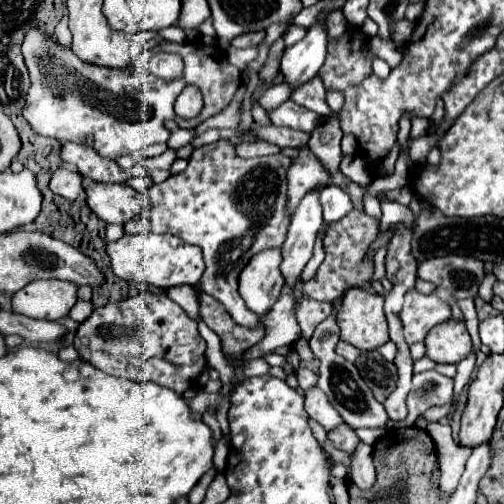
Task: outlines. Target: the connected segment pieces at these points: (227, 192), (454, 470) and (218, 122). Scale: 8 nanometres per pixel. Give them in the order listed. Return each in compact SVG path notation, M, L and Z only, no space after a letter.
M219 139L195 149L185 171L171 175L159 185L151 185L145 193L151 205L151 231L171 233L201 247L207 269L199 285L205 293L221 301L241 325L257 323L257 315L247 309L237 291L241 269L255 253L279 247L287 239L287 225L291 223L291 215L287 213L287 169L291 161L283 153L243 159L235 153L231 141Z
M431 423L429 425L429 431L431 431L431 437L433 441L437 443L439 451L441 451L441 481L439 481L439 493L441 497L449 497L461 475L463 475L463 465L467 463L469 455L471 455L471 449L469 447L459 447L453 439L451 439L451 433L449 433L449 427L443 427L441 423Z
M241 87L241 89L237 91L233 103L231 103L227 109L223 109L223 111L217 113L215 117L211 117L211 119L207 119L207 121L203 121L203 123L199 123L199 125L195 127L195 135L199 137L199 135L203 135L207 129L235 129L235 127L239 125L237 111L239 111L239 103L241 103L243 95L245 95L245 91L243 91L243 87Z

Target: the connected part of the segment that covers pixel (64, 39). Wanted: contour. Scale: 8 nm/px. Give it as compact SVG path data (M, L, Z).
M67 17L55 27L55 39L61 47L65 47L65 49L71 47L71 32L67 29Z

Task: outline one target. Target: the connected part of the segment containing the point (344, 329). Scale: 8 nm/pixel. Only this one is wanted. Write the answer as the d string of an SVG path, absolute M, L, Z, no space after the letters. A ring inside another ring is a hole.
M349 289L343 295L343 305L337 313L341 339L361 351L377 349L389 341L387 319L383 313L383 295Z

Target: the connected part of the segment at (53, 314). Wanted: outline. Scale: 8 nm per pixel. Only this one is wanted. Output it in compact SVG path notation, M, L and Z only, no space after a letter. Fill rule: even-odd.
M39 279L17 291L11 299L11 311L31 317L59 321L69 315L77 303L77 285L61 279Z

